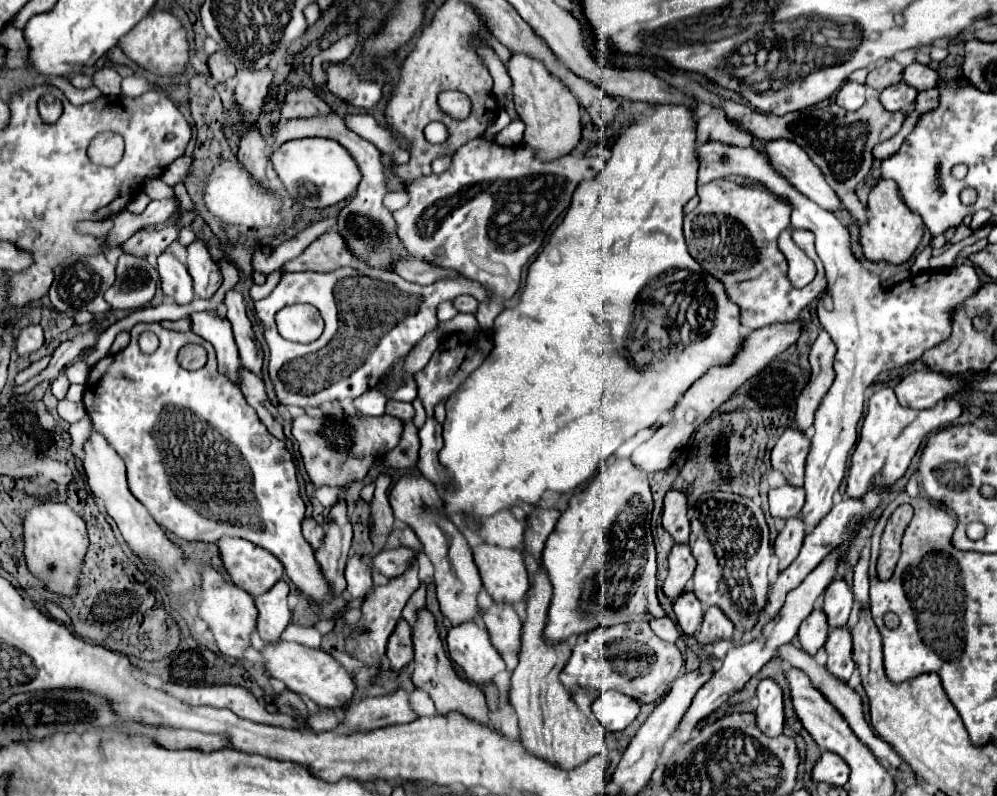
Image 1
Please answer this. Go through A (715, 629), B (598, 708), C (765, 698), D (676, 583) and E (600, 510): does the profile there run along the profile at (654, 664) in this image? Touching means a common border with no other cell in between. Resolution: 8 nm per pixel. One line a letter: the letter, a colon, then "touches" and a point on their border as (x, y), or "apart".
A: apart
B: touches (622, 693)
C: apart
D: apart
E: touches (611, 625)

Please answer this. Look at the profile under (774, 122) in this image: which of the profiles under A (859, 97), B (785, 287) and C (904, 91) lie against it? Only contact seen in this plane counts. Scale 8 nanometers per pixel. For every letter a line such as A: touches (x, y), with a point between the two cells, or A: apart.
A: touches (854, 109)
B: apart
C: touches (888, 109)

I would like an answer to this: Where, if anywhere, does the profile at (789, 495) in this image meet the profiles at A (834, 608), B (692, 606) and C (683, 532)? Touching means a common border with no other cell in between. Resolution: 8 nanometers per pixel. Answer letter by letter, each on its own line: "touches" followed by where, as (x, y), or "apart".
A: apart
B: apart
C: apart

